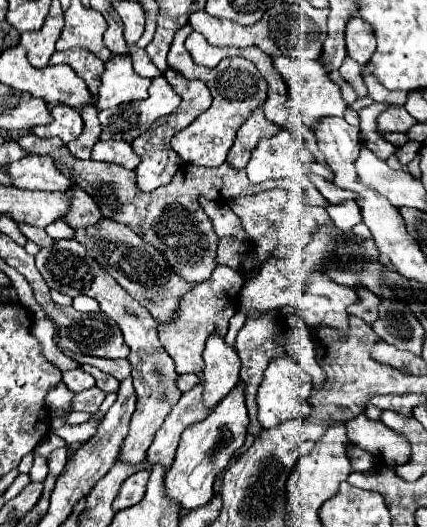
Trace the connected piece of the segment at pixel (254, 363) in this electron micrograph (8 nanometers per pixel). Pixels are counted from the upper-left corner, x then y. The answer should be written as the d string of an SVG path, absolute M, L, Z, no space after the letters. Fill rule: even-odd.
M271 309L271 311L261 313L257 319L247 317L245 325L241 327L241 331L237 333L237 339L235 339L235 347L237 347L237 353L239 353L241 363L243 363L241 381L245 381L245 385L247 385L245 403L247 403L247 411L249 411L249 419L251 419L249 435L253 435L253 437L259 437L261 431L263 431L263 427L257 421L257 389L263 381L263 373L265 373L269 361L273 361L277 357L283 357L283 355L293 357L293 349L291 349L291 343L289 343L291 335L283 335L287 329L289 329L289 325L285 323L285 317L281 315L281 311ZM279 341L283 341L283 343L279 343Z

